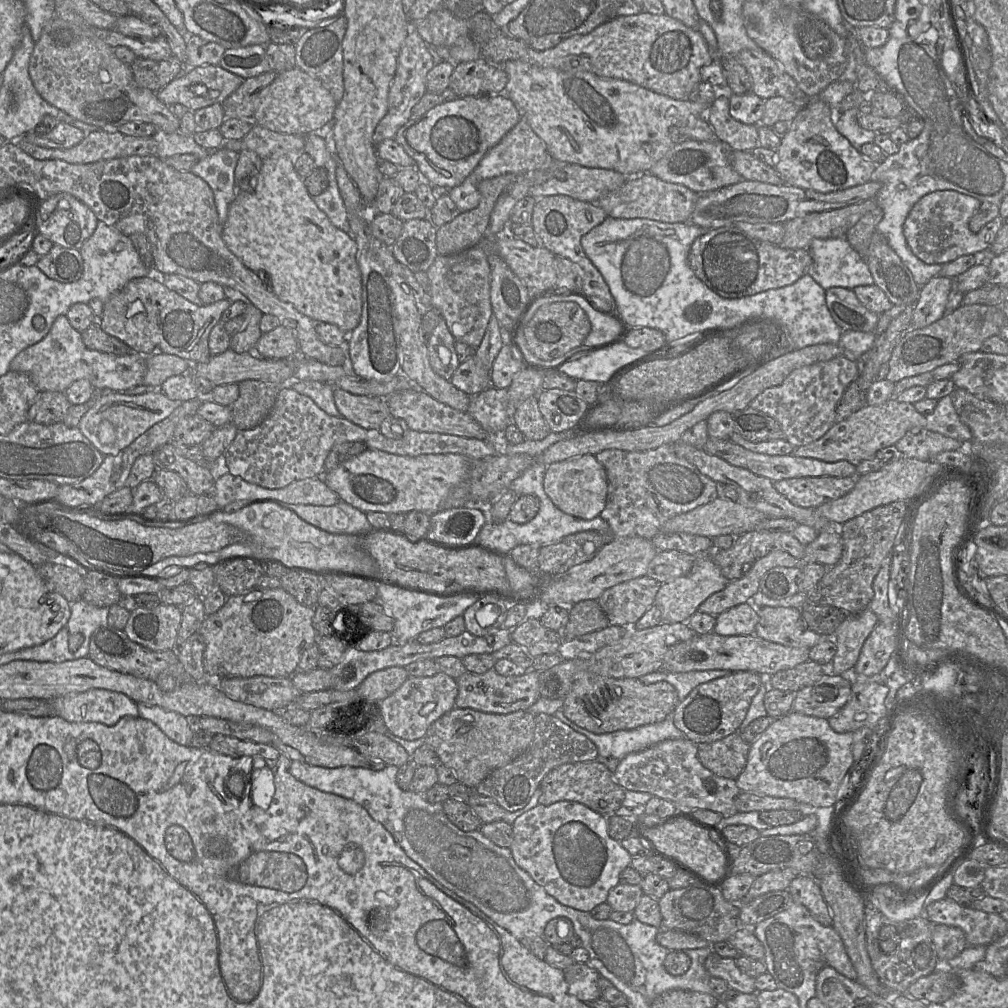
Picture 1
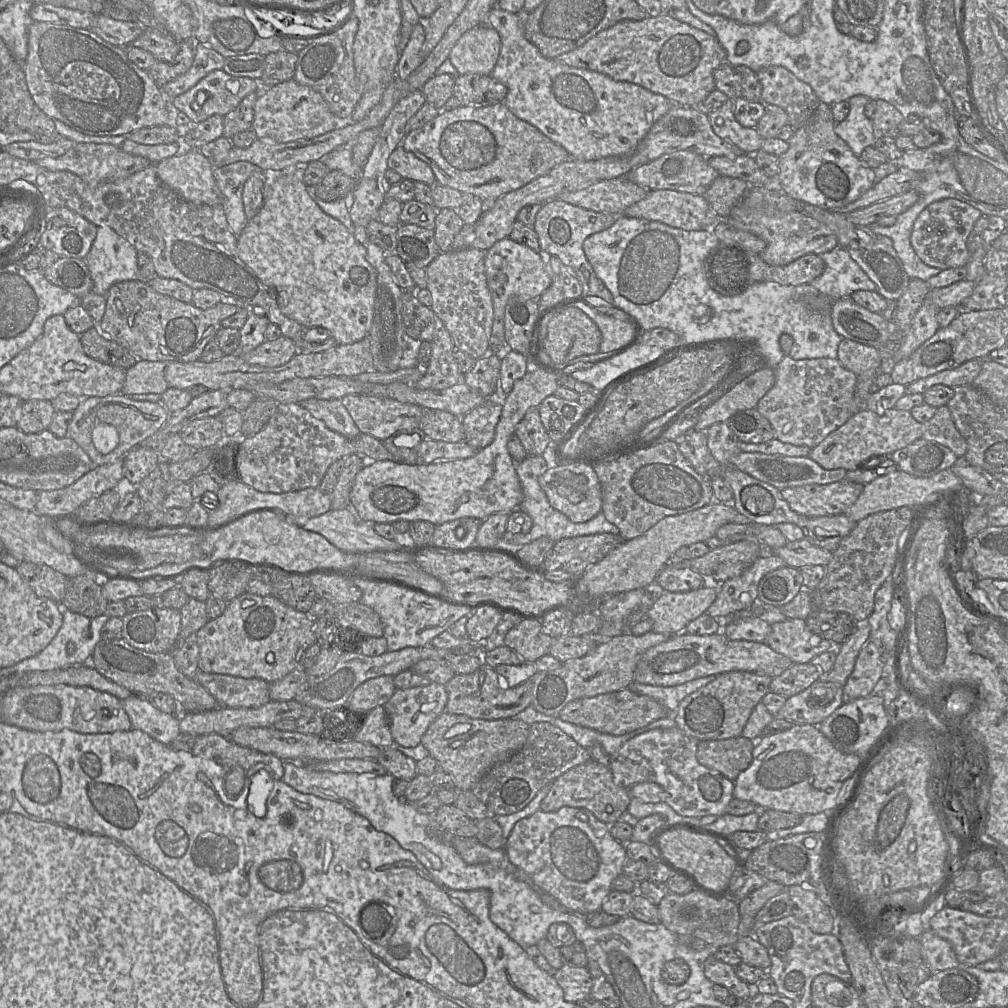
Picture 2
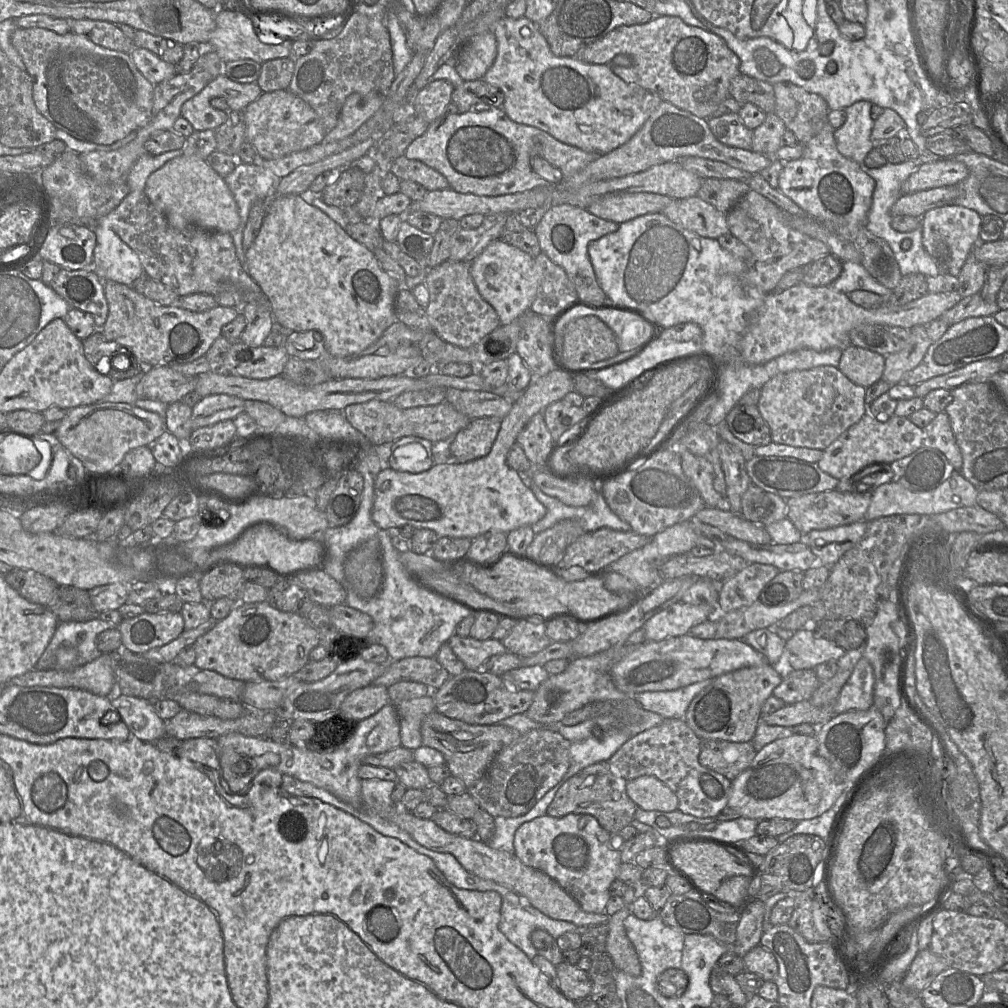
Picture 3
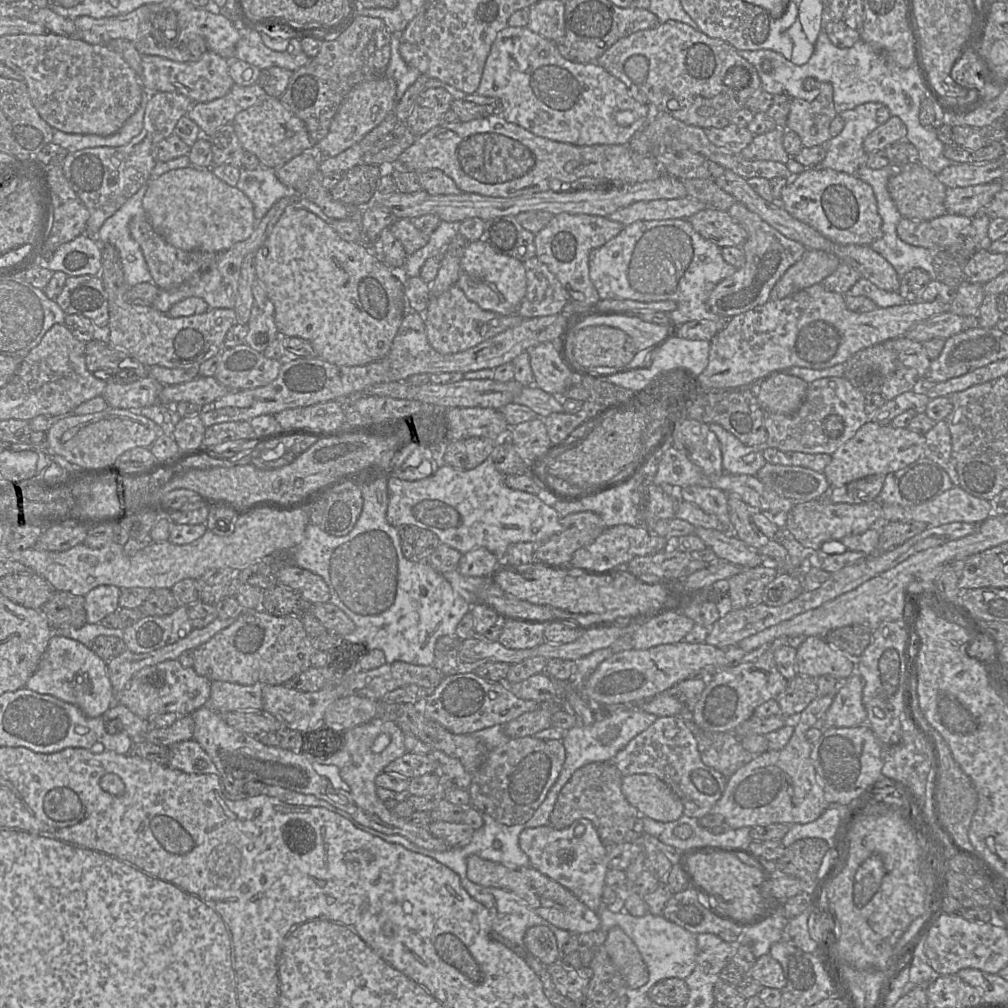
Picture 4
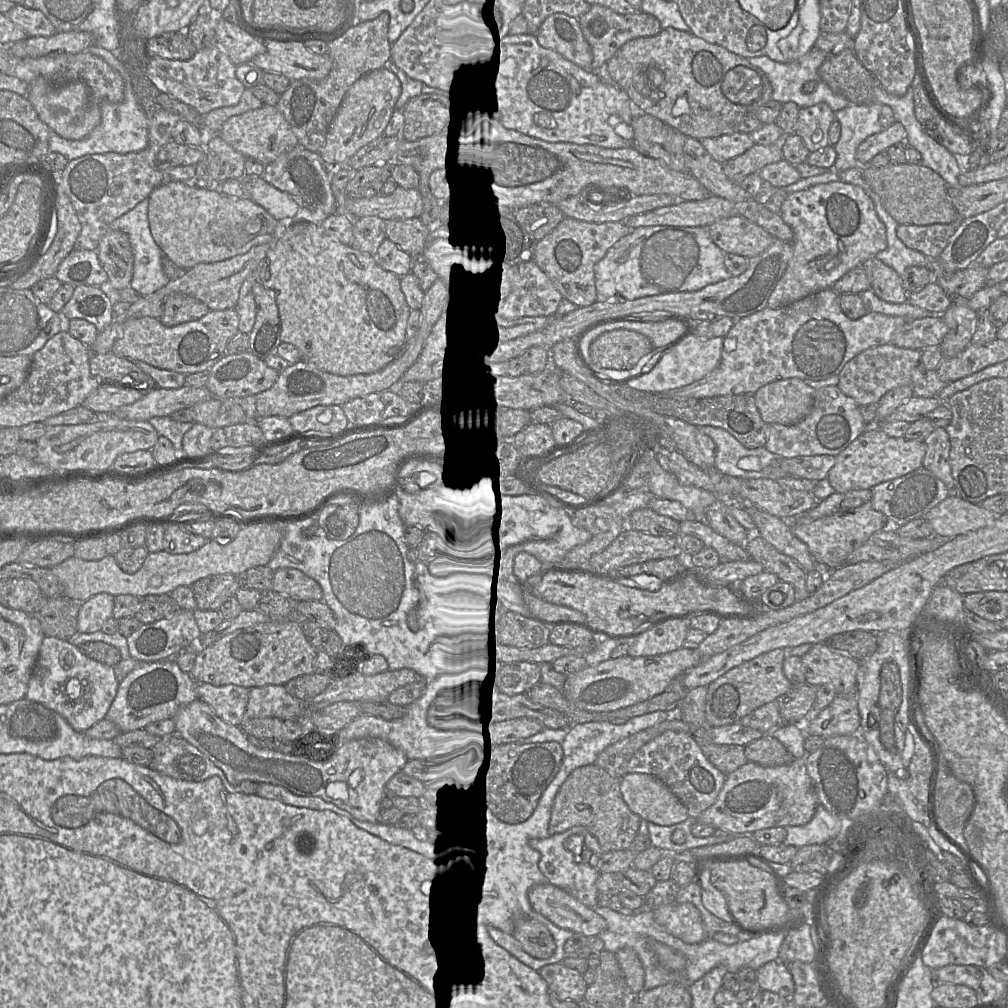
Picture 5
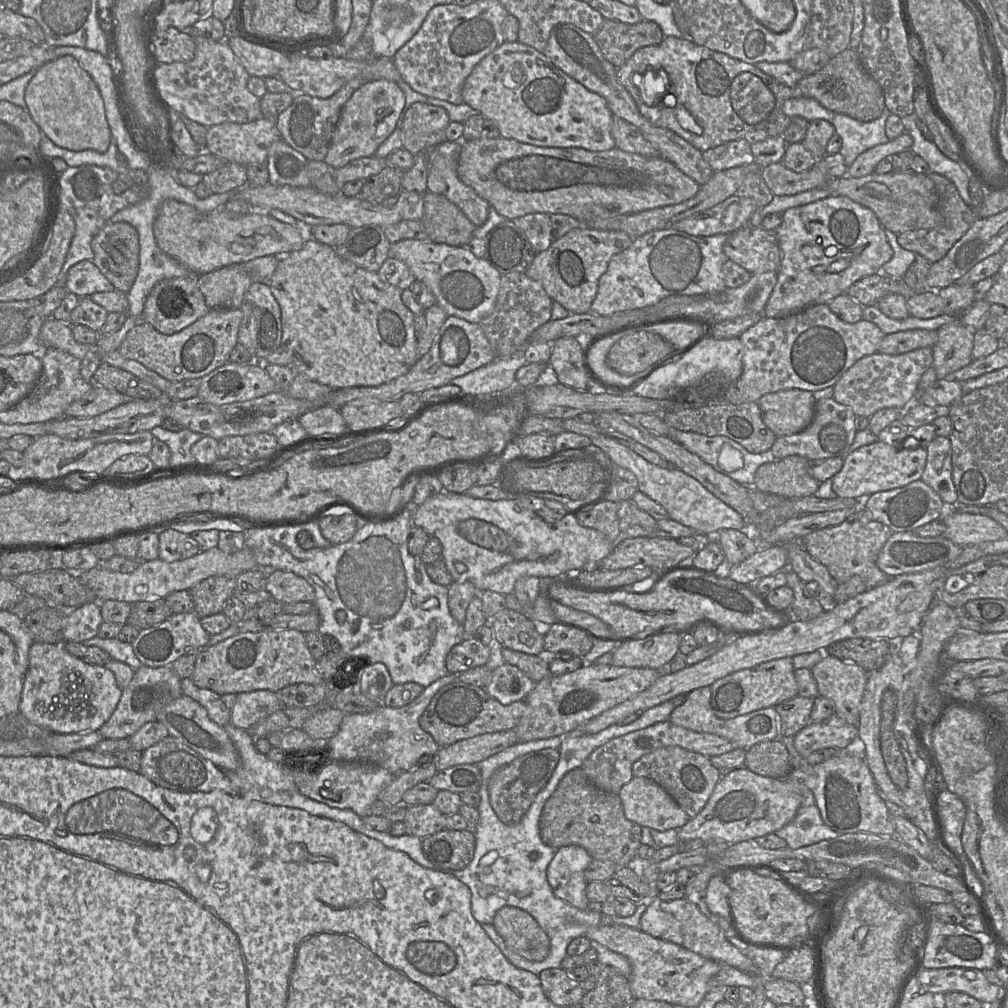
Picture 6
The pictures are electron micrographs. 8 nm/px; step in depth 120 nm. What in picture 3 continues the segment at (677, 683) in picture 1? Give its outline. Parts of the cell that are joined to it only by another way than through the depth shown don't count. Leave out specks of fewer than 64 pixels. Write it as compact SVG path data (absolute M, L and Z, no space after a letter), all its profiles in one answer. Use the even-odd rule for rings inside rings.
M708 678L675 690L640 692L630 697L643 709L657 713L664 719L684 719L692 699L710 685L713 679Z

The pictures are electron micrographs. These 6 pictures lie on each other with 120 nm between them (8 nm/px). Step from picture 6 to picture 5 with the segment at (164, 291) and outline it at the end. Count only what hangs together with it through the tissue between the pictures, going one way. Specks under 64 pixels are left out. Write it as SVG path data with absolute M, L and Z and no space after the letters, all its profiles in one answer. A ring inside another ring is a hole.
M182 293L171 294L164 302L163 314L159 318L166 327L172 327L199 319L210 309L200 300Z

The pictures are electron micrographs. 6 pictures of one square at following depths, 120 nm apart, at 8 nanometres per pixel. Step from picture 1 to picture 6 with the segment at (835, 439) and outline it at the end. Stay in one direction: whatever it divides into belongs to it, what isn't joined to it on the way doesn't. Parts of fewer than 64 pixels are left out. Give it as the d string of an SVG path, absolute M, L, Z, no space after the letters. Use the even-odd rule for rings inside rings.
M882 441L862 446L844 457L842 469L832 477L832 489L840 498L863 501L866 497L920 480L927 462L927 448L895 448Z

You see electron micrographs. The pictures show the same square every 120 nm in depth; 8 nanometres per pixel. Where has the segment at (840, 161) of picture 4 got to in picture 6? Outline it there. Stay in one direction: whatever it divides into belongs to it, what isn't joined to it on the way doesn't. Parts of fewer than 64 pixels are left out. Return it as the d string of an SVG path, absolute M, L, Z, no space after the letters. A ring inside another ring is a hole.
M885 108L878 119L870 122L860 122L844 114L834 115L831 123L841 138L839 153L848 168L861 153L889 141L885 124L890 114L888 108Z

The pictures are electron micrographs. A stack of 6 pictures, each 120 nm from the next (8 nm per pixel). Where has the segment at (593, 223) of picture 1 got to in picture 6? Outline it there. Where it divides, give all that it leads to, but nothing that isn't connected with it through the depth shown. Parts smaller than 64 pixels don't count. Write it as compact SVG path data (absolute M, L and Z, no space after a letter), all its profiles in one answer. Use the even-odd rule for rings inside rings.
M582 226L569 231L547 250L538 253L525 273L539 282L549 297L570 313L587 313L596 297L599 279L607 271L610 260L628 249L633 240L625 232Z

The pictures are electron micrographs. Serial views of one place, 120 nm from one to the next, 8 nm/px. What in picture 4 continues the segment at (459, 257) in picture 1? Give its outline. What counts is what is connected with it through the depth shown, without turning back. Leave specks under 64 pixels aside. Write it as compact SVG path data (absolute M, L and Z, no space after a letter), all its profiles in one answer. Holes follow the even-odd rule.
M454 284L448 290L446 290L445 292L443 292L442 294L440 294L437 297L431 297L430 296L430 300L429 300L428 306L427 306L427 308L426 308L426 310L425 310L423 315L424 315L424 323L425 323L425 328L426 328L427 340L428 340L429 344L431 345L431 347L435 351L437 351L438 353L441 353L441 354L453 354L453 353L458 353L458 352L465 351L465 350L467 350L469 348L472 348L472 347L480 344L481 342L485 341L485 340L487 340L489 338L492 338L492 337L496 336L497 334L499 334L501 332L504 332L504 331L506 331L506 330L508 330L510 328L518 326L519 324L522 323L524 318L531 318L531 317L522 317L519 314L502 315L502 314L499 314L497 312L485 310L485 309L481 308L477 303L471 301L465 295L465 293L462 291L462 289L457 284Z

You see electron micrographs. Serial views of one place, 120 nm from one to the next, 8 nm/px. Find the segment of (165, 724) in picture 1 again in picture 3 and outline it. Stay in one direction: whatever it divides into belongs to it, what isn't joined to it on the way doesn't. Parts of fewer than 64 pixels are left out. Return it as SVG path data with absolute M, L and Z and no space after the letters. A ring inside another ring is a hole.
M114 694L112 708L117 710L131 732L131 738L144 742L155 742L165 736L165 721L154 708L154 702L147 699Z

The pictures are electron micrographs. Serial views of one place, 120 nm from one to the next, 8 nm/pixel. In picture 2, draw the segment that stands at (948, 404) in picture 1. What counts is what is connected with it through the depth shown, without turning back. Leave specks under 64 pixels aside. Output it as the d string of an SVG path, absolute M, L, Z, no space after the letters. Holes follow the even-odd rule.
M947 405L937 408L934 416L923 424L923 438L949 448L957 458L964 457L967 442L956 428Z

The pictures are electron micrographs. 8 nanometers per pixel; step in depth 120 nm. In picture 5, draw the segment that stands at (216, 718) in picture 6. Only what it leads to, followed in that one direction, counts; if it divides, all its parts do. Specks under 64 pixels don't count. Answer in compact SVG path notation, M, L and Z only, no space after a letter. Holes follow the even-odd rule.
M197 683L196 692L198 699L207 703L225 722L239 726L246 717L250 689L234 684Z

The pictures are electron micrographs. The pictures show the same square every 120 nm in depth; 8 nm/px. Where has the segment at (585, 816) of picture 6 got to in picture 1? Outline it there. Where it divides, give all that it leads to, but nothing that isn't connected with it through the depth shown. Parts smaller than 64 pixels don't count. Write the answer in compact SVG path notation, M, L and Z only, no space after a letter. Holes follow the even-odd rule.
M598 760L560 765L545 775L539 789L541 795L538 803L541 805L548 806L559 801L578 802L606 818L615 815L622 806L626 791L616 782L613 773Z

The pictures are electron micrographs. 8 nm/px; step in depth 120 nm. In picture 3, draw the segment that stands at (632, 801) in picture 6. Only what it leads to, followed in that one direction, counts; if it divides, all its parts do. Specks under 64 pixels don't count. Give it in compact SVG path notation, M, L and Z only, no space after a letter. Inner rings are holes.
M655 776L627 781L626 792L638 807L646 811L672 812L678 809L676 794Z

